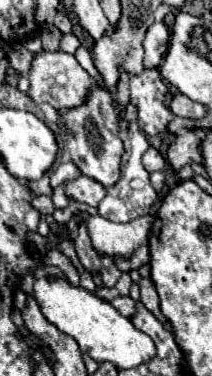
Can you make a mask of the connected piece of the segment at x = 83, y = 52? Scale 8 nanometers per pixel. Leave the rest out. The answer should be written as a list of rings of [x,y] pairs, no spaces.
[[[80,46],[76,51],[75,56],[80,65],[90,74],[90,76],[97,82],[97,84],[102,86],[103,79],[94,66],[90,52],[88,52],[85,47]]]

